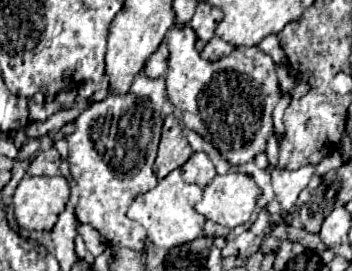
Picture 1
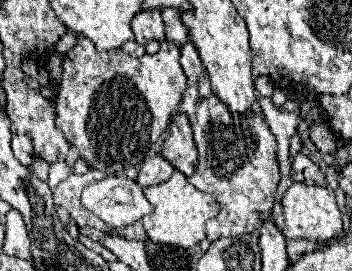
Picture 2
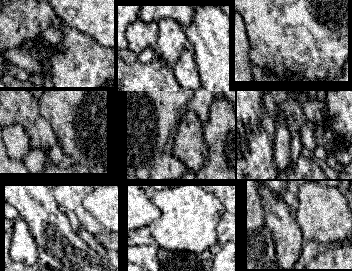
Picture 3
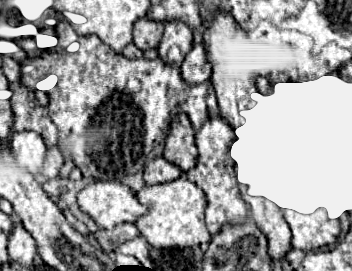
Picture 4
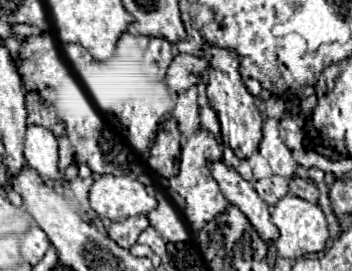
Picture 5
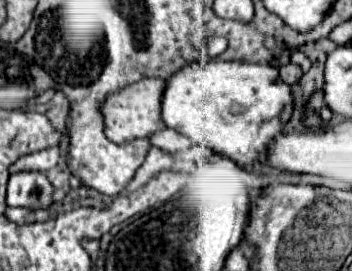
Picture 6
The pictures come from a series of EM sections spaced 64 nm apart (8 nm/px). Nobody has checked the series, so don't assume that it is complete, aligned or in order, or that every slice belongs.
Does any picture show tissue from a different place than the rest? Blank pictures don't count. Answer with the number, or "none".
6

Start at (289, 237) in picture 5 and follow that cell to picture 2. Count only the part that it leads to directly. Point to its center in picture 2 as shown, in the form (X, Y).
(311, 213)

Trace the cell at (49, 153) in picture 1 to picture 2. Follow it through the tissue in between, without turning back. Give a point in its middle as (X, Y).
(303, 170)

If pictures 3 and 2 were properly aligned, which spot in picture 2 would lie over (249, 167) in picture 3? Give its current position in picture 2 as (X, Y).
(247, 170)

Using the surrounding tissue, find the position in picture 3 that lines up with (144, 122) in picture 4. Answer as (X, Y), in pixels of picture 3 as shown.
(153, 119)

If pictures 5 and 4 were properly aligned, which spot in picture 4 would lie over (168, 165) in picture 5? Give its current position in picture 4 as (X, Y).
(184, 157)

